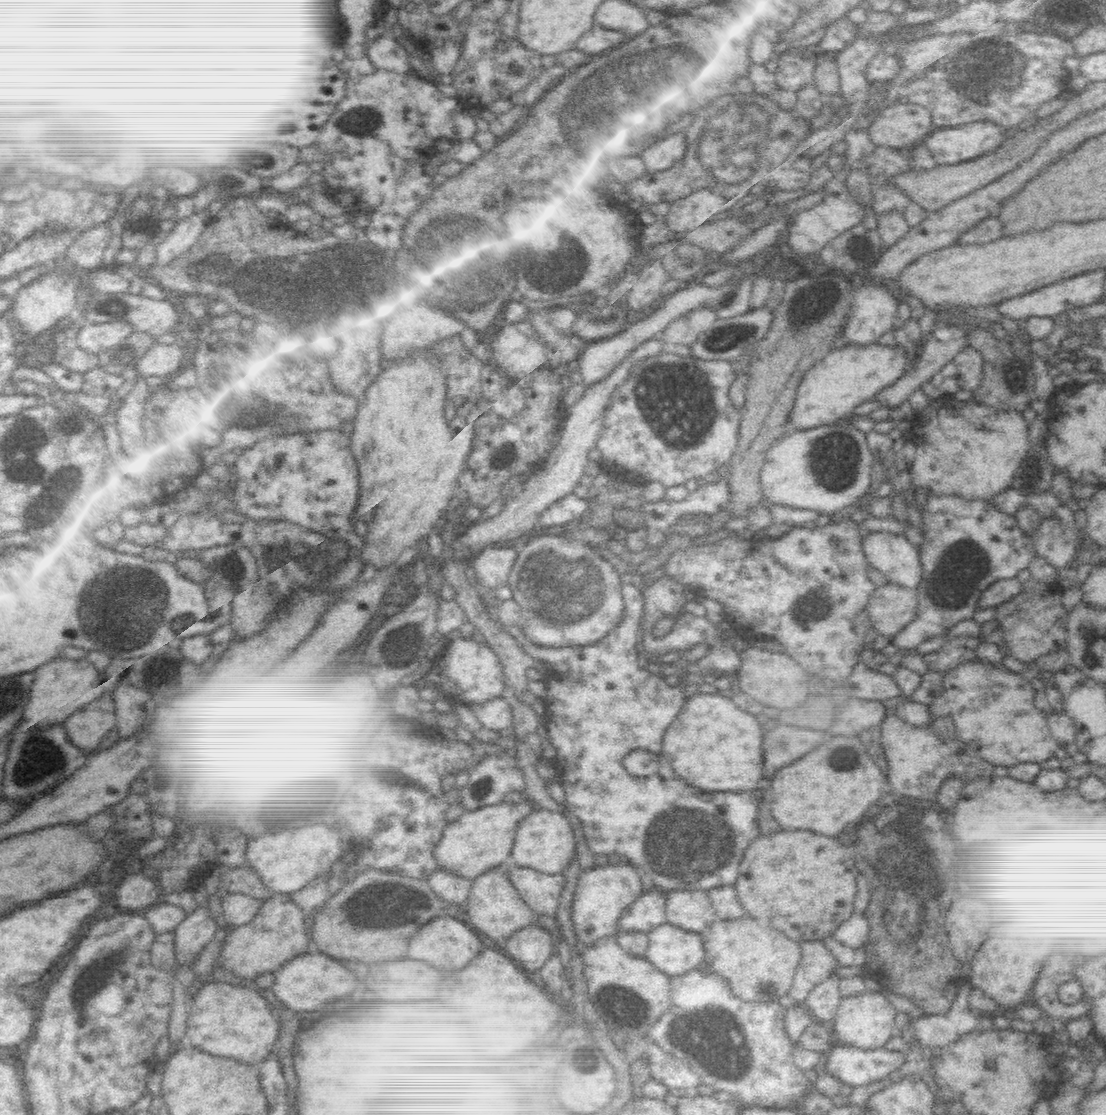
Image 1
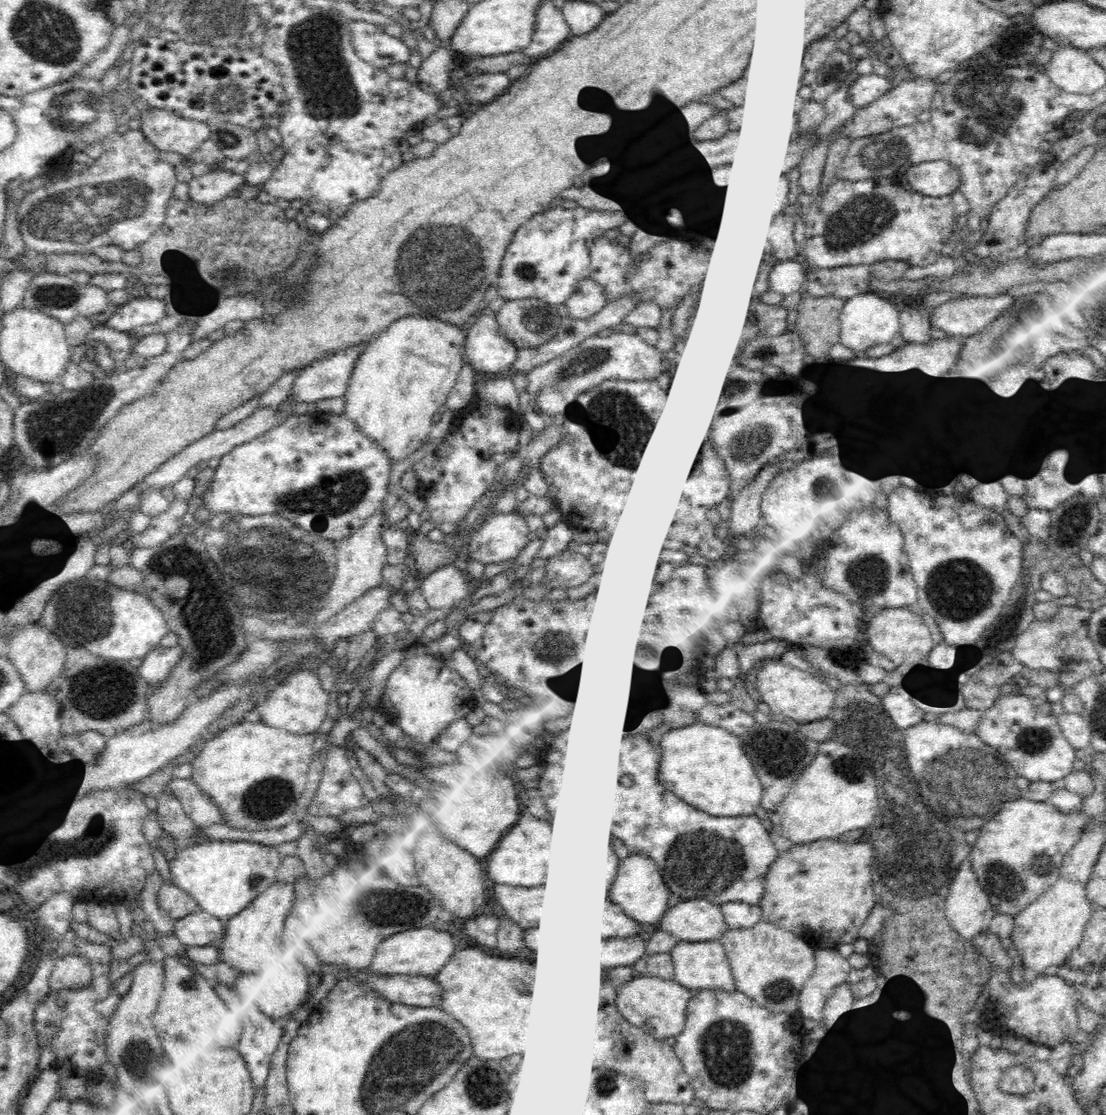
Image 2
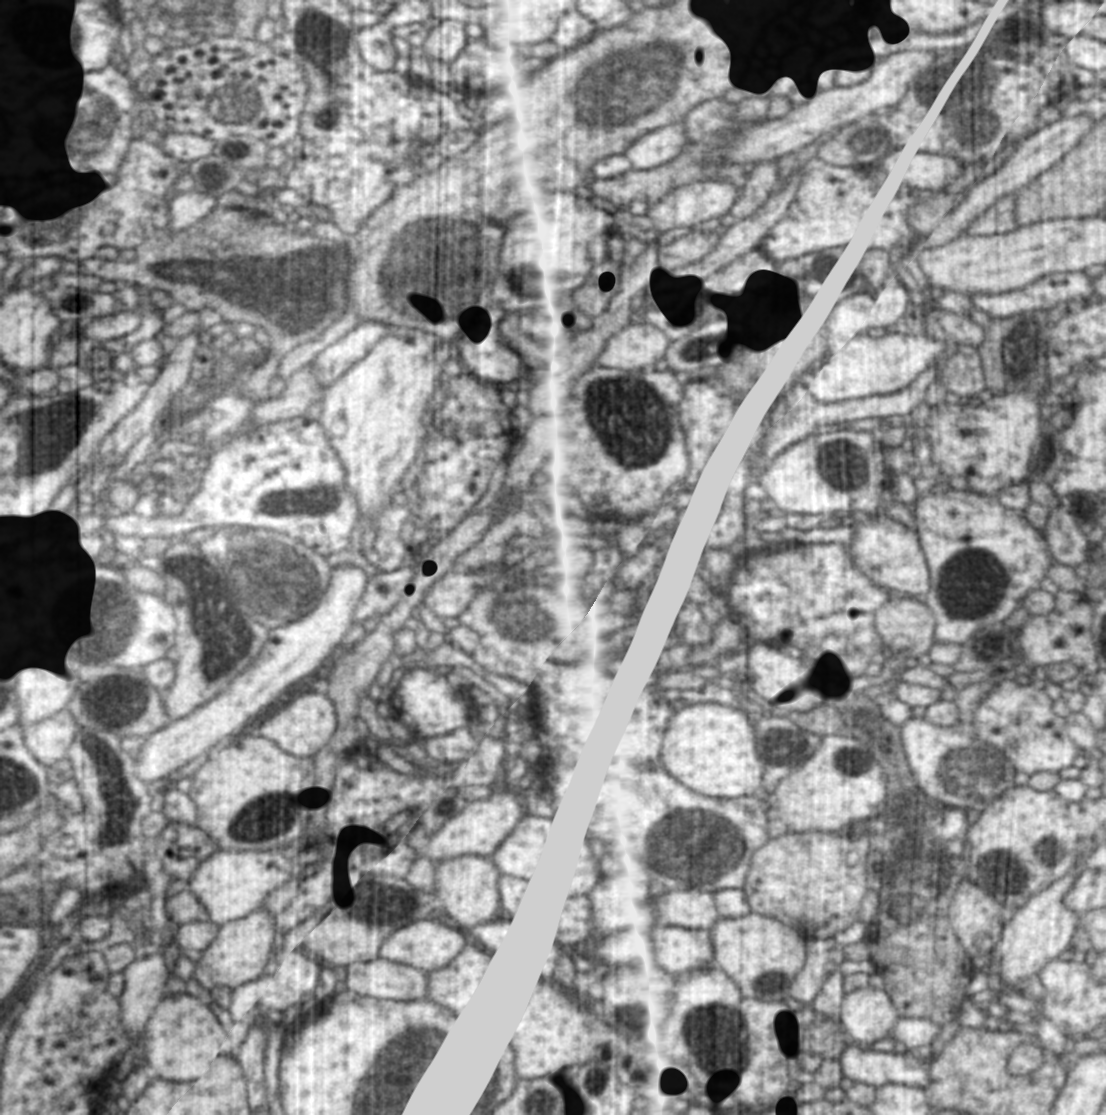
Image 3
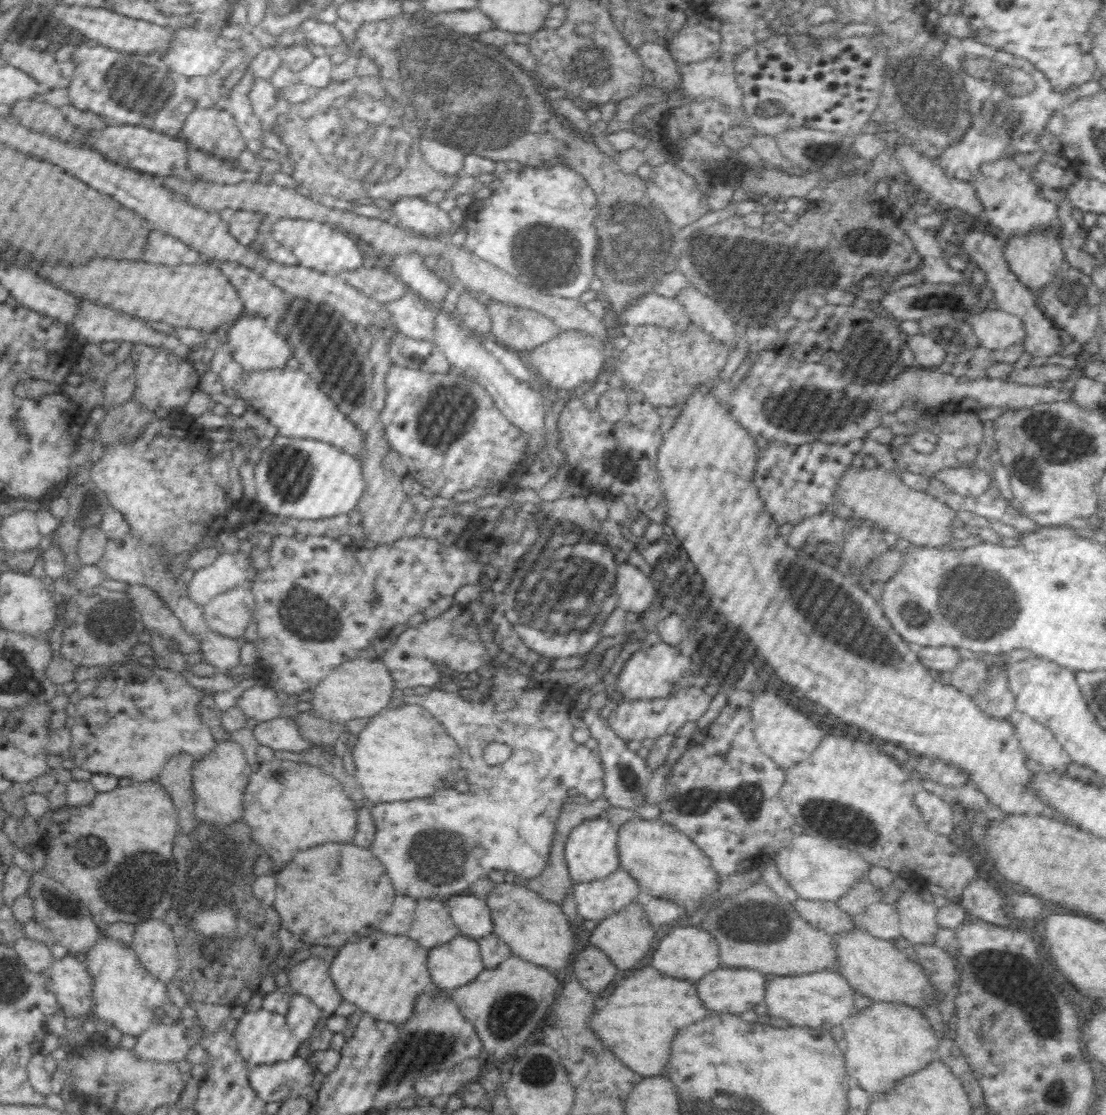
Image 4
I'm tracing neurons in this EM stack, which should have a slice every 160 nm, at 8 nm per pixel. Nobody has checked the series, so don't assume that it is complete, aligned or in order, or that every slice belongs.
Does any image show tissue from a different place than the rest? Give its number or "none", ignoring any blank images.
none

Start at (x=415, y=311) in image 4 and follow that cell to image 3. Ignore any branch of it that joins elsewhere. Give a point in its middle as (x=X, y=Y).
(x=637, y=347)

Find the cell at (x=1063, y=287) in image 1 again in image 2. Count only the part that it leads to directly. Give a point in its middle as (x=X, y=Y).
(x=961, y=318)

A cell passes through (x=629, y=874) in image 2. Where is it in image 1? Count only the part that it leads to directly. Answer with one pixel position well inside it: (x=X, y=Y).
(x=603, y=894)

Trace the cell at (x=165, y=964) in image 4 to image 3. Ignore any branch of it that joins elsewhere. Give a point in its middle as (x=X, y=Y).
(x=976, y=920)

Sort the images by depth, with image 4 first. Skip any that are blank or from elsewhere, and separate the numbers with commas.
4, 1, 3, 2

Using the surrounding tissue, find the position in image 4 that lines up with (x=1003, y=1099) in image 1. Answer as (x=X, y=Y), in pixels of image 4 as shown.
(x=121, y=1113)

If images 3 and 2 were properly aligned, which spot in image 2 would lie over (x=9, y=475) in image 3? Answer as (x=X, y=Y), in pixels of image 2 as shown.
(x=13, y=468)

